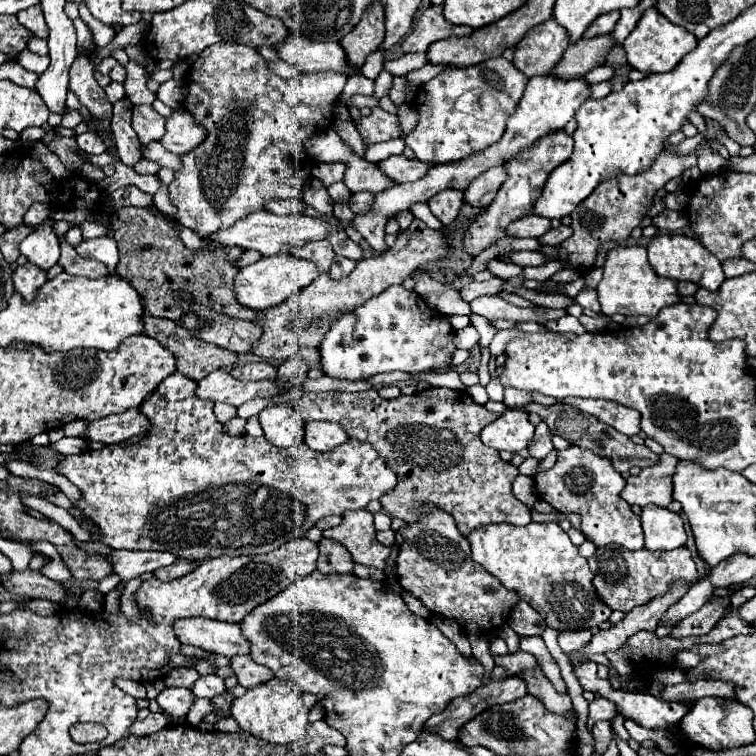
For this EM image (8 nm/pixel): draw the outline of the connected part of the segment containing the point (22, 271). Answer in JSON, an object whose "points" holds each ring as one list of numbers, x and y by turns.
{"points":[[27,262,23,266,17,266,17,270,13,272,13,282,15,282,15,290,29,302,33,300,37,290,47,282,47,272]]}

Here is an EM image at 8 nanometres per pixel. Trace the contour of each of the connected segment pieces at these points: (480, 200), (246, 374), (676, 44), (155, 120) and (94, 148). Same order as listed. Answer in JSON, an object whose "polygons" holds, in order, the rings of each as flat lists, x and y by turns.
{"polygons":[[[493,166,485,170,485,174,473,178,469,188,465,190,465,202,477,208,485,208,493,202,497,190,501,188,501,182,505,182,505,166]],[[249,362,243,366,235,366,229,370,231,376,237,380,263,380,263,378,275,378,277,368,271,366,269,362]],[[655,8,645,10,645,14,639,20,639,24,635,26,635,30,623,42,623,48,627,52,627,62,635,70,641,70,645,74,673,70,681,62,681,58,685,54,689,54,695,46,697,46,697,38,693,34,689,34,685,28,663,18,663,14,659,14]],[[133,106,131,126,139,136,139,142,145,146,153,140,161,140,165,134,165,118,159,116,153,106]],[[85,132,81,136,75,138,77,140,77,146,87,152,87,154,103,154,105,152,105,144,101,142,101,138,97,134,91,134,91,132]]]}

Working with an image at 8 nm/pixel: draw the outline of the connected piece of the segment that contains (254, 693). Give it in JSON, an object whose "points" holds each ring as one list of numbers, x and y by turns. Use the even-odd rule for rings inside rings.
{"points":[[273,678,261,686,249,688,241,698,235,698,231,704,231,716,239,724,239,728,255,738,261,738,271,744,289,744,299,742,305,736,309,710,303,706,301,690,287,680]]}

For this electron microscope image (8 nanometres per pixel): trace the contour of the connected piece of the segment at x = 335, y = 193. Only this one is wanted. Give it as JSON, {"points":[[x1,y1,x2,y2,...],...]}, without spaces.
{"points":[[343,182,329,186,327,192,329,192,329,196,333,198,333,202,343,202,343,204,345,204,345,202,349,202,349,198,351,198,351,192,347,190,347,186,345,186]]}

